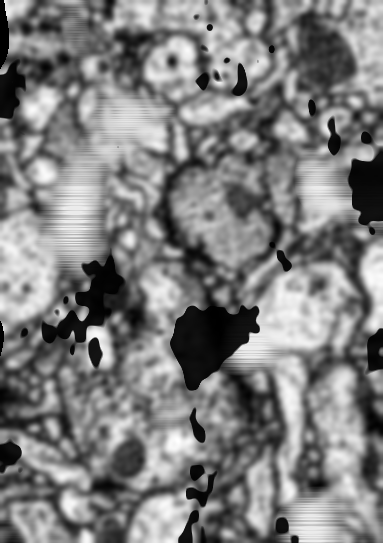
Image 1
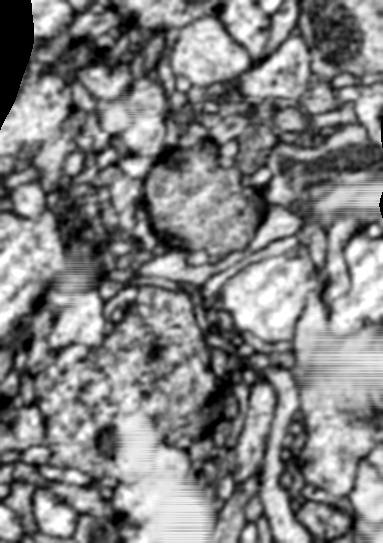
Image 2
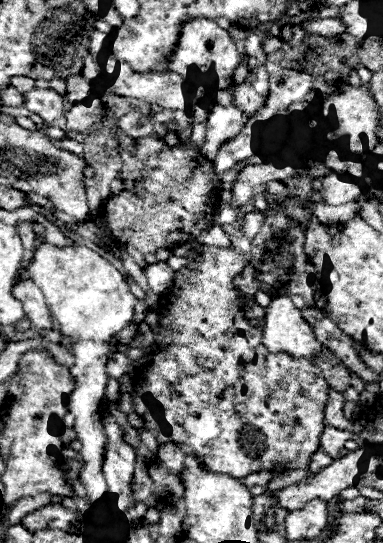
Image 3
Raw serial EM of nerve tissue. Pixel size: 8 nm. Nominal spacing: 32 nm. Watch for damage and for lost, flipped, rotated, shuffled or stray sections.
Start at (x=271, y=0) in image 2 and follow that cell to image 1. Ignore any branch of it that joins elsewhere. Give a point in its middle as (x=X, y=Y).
(x=255, y=22)

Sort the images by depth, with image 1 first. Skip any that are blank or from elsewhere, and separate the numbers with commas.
1, 3, 2

